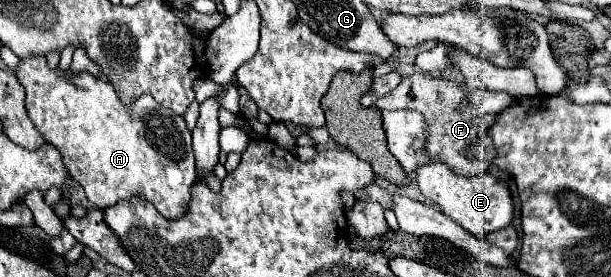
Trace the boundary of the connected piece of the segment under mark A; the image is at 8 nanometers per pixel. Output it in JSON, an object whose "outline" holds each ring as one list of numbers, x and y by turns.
{"outline":[[40,56,22,60,16,70,16,76,26,90,26,108,30,120,42,132,46,142,62,154,68,174,84,188,88,202,94,208,106,210,122,200,144,196,144,200,152,202,156,210,168,220,186,216,190,188,196,182,196,170,192,154,192,136,182,116,160,106,150,94,142,94,132,106,126,106,118,100,118,94,112,84,102,82,88,72,74,76,70,70,50,70,46,66,46,60]]}

